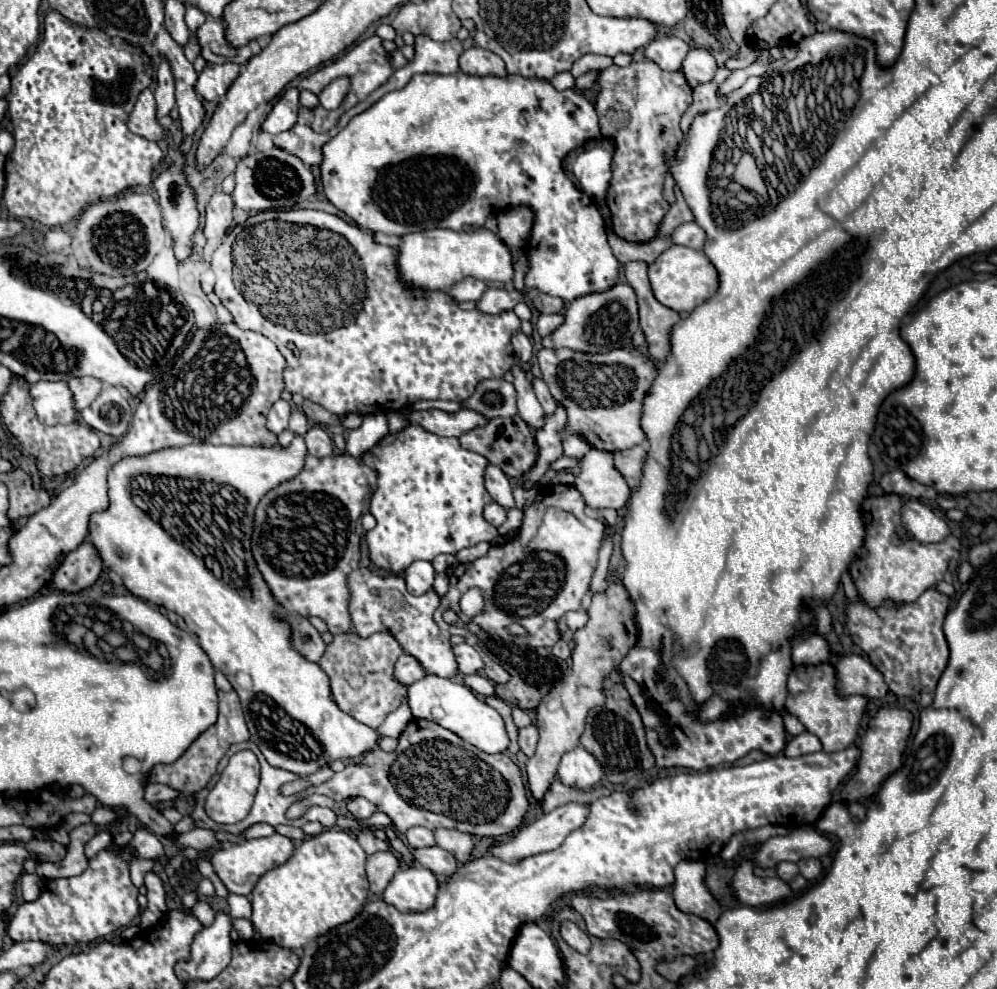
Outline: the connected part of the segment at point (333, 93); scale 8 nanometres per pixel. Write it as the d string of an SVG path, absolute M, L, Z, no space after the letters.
M337 77L319 93L319 101L325 109L337 109L343 103L347 91L349 91L349 79Z

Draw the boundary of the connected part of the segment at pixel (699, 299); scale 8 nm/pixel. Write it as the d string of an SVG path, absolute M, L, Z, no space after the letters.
M671 245L657 257L655 263L649 265L649 281L657 301L677 313L691 313L695 307L709 301L719 289L717 269L707 259L707 255L683 245Z

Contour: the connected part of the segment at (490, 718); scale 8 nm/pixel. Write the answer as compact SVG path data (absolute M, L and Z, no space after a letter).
M425 675L409 687L409 707L415 719L435 721L483 753L503 753L509 747L509 737L501 715L481 701L467 685L443 679L439 675Z

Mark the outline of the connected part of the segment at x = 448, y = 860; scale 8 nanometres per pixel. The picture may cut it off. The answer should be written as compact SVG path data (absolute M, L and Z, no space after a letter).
M429 847L429 849L415 849L415 861L433 871L437 877L451 877L457 867L455 867L455 857L441 849L441 847Z

